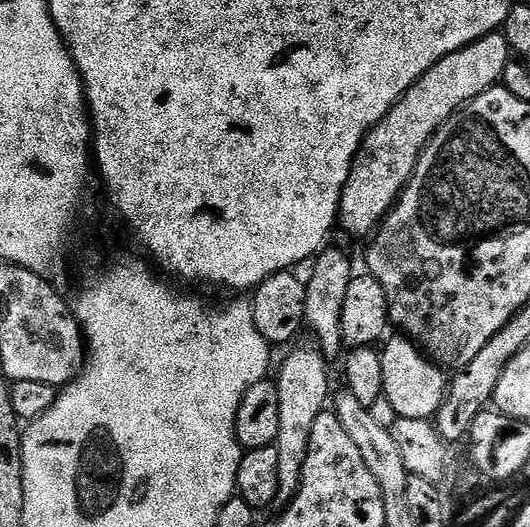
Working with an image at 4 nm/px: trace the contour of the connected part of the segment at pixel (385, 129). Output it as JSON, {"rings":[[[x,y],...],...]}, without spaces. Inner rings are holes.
{"rings":[[[497,31],[441,58],[437,66],[429,69],[363,139],[339,199],[338,227],[343,227],[351,236],[370,237],[395,207],[395,201],[409,182],[423,149],[438,128],[473,98],[496,87],[511,59],[512,48],[504,33]]]}

